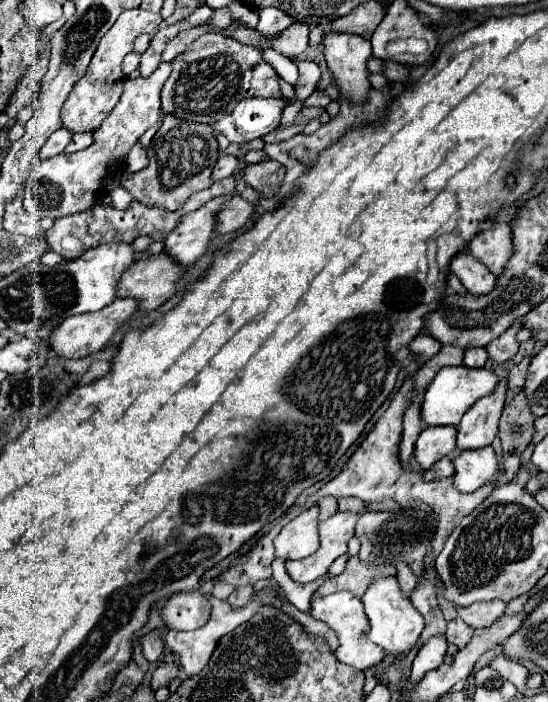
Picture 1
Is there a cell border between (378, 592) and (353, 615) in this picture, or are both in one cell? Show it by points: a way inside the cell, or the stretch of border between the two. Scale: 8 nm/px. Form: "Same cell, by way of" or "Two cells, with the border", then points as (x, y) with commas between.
Two cells, with the border (361, 599), (364, 605), (365, 613), (367, 614), (370, 623), (370, 631), (368, 632), (369, 639), (375, 645), (382, 647), (385, 650), (386, 654)

